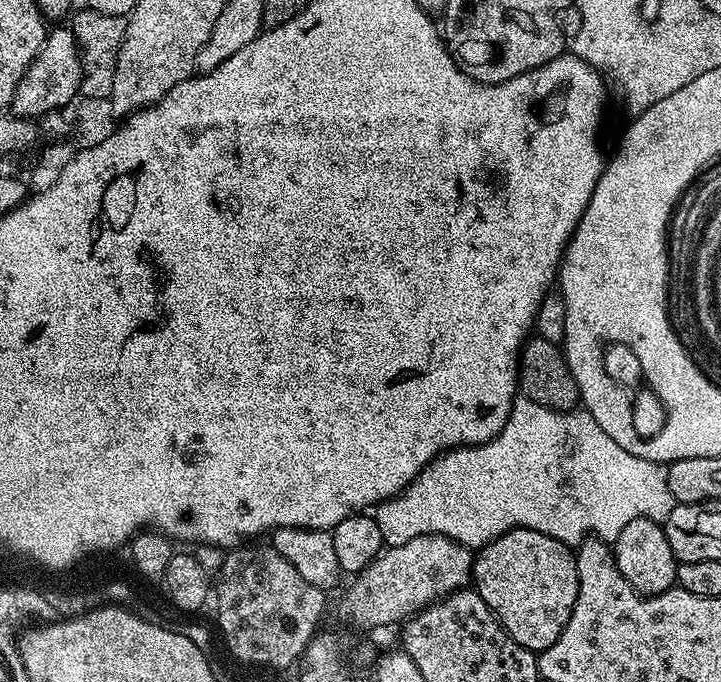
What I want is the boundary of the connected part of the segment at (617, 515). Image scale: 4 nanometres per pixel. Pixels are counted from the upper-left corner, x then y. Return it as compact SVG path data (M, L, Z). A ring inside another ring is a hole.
M518 398L512 403L512 409L506 418L506 426L502 426L502 430L496 437L486 441L485 444L469 444L437 456L405 486L399 496L393 496L391 500L384 500L376 505L374 519L378 522L378 530L382 530L385 545L389 548L402 546L406 542L410 542L410 538L415 536L445 536L451 540L456 540L469 550L479 550L494 538L498 538L515 528L538 530L538 534L546 534L563 544L579 546L589 537L605 542L616 540L618 534L622 534L622 529L629 522L634 522L634 518L650 518L662 522L670 514L673 503L667 467L653 460L638 458L634 454L630 454L630 450L622 450L622 446L618 446L618 442L614 442L614 438L610 438L610 434L606 434L606 430L602 430L602 426L598 426L598 422L594 422L594 418L587 410L555 412L533 400Z

